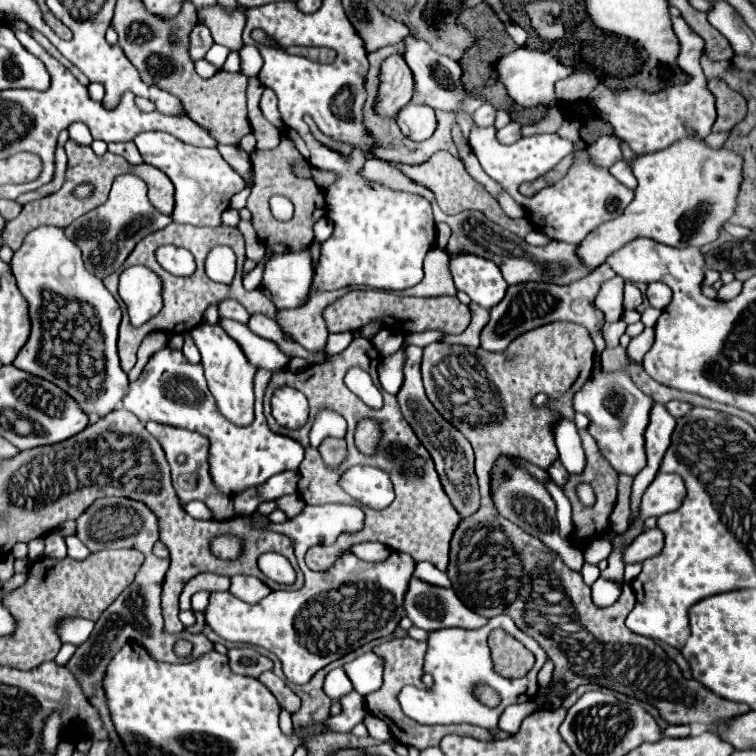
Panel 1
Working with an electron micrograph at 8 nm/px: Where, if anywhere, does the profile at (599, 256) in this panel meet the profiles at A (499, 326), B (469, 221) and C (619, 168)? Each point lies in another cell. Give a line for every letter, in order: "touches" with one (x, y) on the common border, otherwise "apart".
A: touches (597, 266)
B: touches (579, 260)
C: touches (634, 175)

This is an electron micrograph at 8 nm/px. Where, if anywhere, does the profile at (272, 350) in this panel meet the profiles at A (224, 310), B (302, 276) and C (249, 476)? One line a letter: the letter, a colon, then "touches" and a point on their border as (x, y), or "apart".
A: touches (234, 320)
B: apart
C: touches (264, 368)

